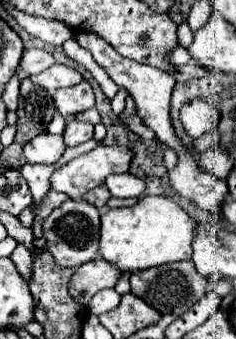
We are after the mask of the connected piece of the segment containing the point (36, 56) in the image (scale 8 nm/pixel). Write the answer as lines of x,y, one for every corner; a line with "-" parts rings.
29,48
29,50
23,50
23,58
21,58
19,68
21,68
23,76
33,76
33,74
39,74
39,72
47,70
53,64
55,64
55,60
47,50

